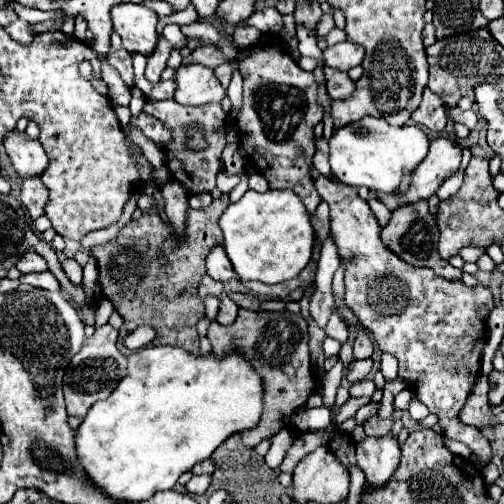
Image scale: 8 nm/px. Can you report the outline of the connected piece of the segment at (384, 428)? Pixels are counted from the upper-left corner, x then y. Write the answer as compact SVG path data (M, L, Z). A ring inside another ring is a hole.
M395 411L391 419L381 419L381 417L369 417L365 423L363 423L363 429L367 435L383 435L383 433L389 433L391 431L391 425L395 419L401 417L401 411Z

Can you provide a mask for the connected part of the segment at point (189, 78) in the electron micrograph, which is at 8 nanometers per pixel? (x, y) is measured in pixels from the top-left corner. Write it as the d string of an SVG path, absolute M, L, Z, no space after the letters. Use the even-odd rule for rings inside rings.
M187 65L175 71L175 95L173 99L182 105L199 106L211 103L221 103L225 97L225 89L211 69L205 65Z

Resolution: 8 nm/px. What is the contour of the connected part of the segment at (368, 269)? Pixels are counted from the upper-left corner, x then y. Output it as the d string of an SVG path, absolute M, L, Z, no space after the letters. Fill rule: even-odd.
M311 167L311 179L315 181L315 187L317 187L321 199L329 205L331 237L335 241L339 259L345 265L345 291L347 291L345 303L347 303L347 307L355 313L359 323L373 333L377 347L381 351L397 357L399 375L411 383L411 387L417 393L417 399L421 403L425 403L431 413L435 413L439 417L439 425L443 427L443 435L447 439L463 441L475 455L479 455L483 465L487 465L491 459L491 447L489 447L487 437L483 437L479 433L479 429L475 429L471 425L463 425L457 415L459 415L459 409L465 405L465 401L475 385L475 379L479 377L479 359L481 359L481 353L485 347L485 337L487 337L485 321L479 317L479 309L483 305L487 305L489 309L495 307L491 291L483 285L477 285L471 289L463 283L447 281L447 279L435 275L431 269L413 267L413 265L405 263L395 253L391 253L391 249L387 249L383 245L381 225L377 223L369 203L359 197L355 187L333 181L327 175L317 173L313 167ZM451 359L457 359L455 367L451 367Z

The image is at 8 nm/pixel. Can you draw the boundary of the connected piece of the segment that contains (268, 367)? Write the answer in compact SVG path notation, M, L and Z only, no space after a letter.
M239 309L239 315L233 325L211 323L207 333L213 353L223 357L231 347L239 345L245 357L255 365L257 373L265 381L265 403L259 427L243 431L241 439L247 447L257 447L263 439L275 435L279 429L289 427L291 415L307 403L307 397L317 389L317 381L313 377L313 367L309 361L309 333L307 321L301 313L291 311L273 311L273 313L257 313L249 309Z

